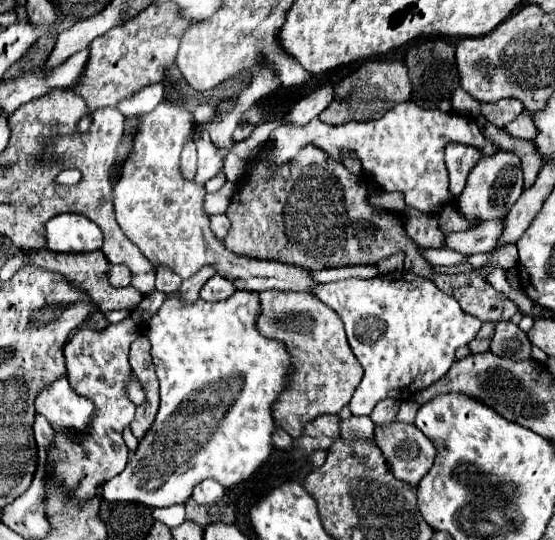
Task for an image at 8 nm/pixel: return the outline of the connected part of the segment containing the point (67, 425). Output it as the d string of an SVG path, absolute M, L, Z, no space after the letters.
M67 375L41 389L35 397L35 411L47 417L55 431L85 433L93 421L93 401L73 393Z

